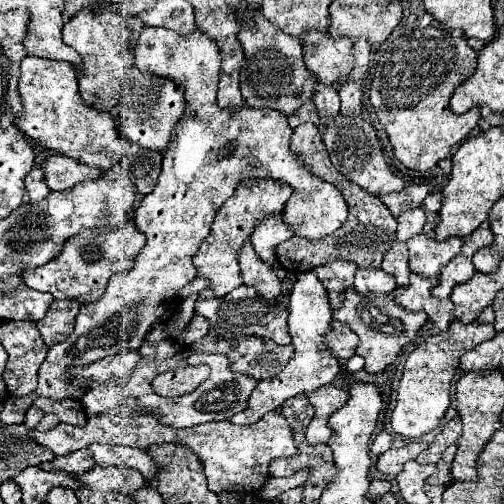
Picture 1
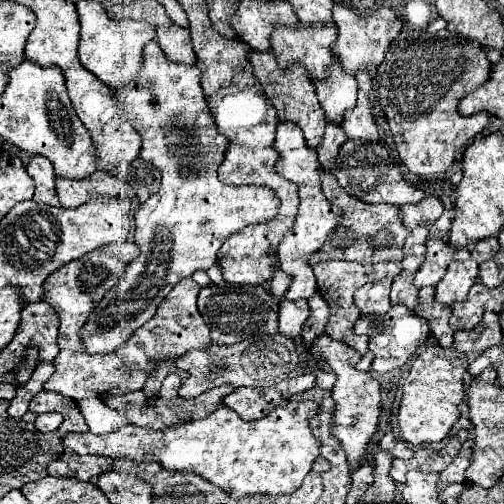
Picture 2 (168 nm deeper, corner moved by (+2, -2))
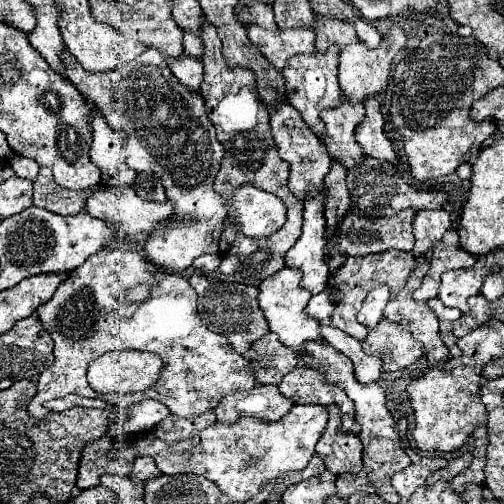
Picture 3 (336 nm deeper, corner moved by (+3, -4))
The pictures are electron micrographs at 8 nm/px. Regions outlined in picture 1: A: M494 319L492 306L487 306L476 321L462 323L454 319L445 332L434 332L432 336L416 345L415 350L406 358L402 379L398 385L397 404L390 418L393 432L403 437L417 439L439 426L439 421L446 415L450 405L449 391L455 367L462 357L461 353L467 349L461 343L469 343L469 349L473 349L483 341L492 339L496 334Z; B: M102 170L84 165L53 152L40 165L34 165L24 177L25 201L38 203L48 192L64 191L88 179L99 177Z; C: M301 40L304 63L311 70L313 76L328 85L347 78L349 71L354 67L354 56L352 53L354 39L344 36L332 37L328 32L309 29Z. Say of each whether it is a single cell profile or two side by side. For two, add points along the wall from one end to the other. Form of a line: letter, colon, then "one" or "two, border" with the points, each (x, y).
A: one
B: two, border (40, 165), (43, 180), (51, 190)
C: one

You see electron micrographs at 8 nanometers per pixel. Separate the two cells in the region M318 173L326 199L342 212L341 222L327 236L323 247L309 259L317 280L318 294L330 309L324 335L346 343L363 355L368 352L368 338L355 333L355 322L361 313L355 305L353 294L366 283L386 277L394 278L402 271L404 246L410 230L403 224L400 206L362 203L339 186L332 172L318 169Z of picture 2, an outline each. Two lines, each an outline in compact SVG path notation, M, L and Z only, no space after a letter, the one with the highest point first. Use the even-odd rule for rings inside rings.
M318 169L323 194L342 212L342 220L330 232L325 244L309 259L312 267L321 262L333 260L350 261L362 264L375 264L383 261L402 262L404 246L410 230L403 224L400 206L390 204L362 203L349 195L339 186L335 175L324 169Z
M333 260L318 263L312 268L317 280L318 294L325 299L330 309L329 319L324 327L324 335L328 335L330 339L335 339L337 342L346 343L361 355L368 352L368 338L356 335L354 330L355 322L357 322L361 313L355 305L353 294L355 294L355 290L363 287L366 283L386 277L396 277L402 271L402 262L383 261L375 264L362 264Z

